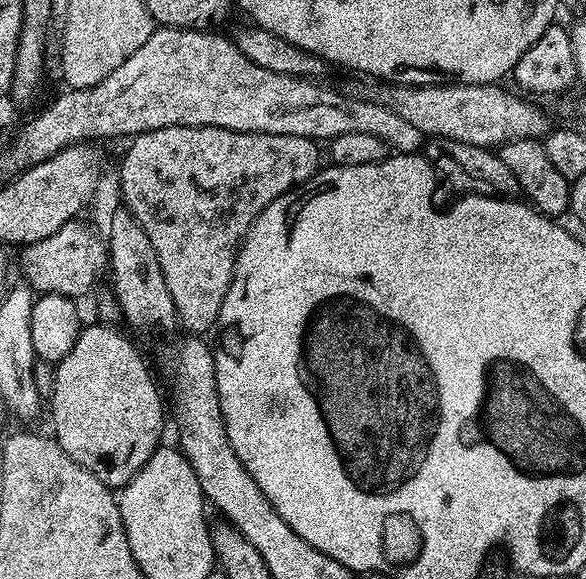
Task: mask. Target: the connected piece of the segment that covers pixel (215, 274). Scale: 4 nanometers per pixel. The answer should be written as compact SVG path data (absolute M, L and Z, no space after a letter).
M173 125L172 127L160 127L156 131L137 134L134 141L126 149L122 157L122 170L118 173L118 181L122 184L121 204L144 227L144 235L156 247L156 259L160 263L160 271L164 271L164 283L168 283L168 295L172 295L174 311L180 325L186 328L190 335L206 335L218 324L220 307L224 303L224 295L232 283L234 274L234 260L238 257L238 246L246 239L246 232L252 227L252 223L280 195L284 195L289 189L296 189L304 184L309 177L314 176L320 168L318 162L319 146L311 138L297 137L296 135L276 135L275 133L241 133L235 129L221 129L220 127L208 127L207 125Z

